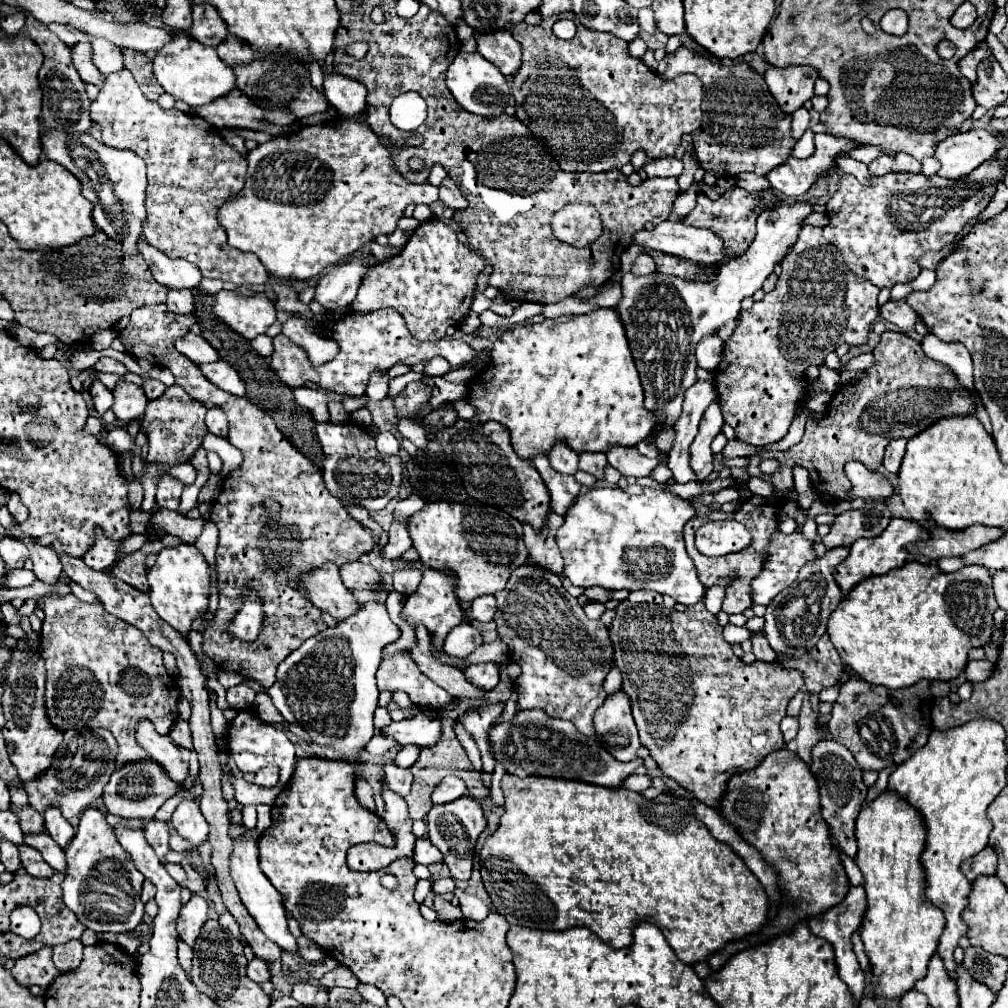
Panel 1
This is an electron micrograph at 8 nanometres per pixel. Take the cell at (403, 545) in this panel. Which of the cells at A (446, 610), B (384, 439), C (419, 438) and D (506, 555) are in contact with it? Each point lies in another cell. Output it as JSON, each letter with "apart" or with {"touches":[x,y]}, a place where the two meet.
{"A":"apart","B":"apart","C":"apart","D":{"touches":[409,533]}}

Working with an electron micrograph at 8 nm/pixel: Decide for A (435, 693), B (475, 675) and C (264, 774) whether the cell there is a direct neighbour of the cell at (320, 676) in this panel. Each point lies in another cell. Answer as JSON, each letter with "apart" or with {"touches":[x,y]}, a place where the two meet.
{"A":{"touches":[375,673]},"B":"apart","C":"apart"}

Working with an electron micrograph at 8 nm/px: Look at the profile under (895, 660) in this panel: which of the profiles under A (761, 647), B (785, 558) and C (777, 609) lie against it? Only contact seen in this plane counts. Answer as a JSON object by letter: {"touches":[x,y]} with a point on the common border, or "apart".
{"A":"apart","B":"apart","C":{"touches":[831,613]}}

